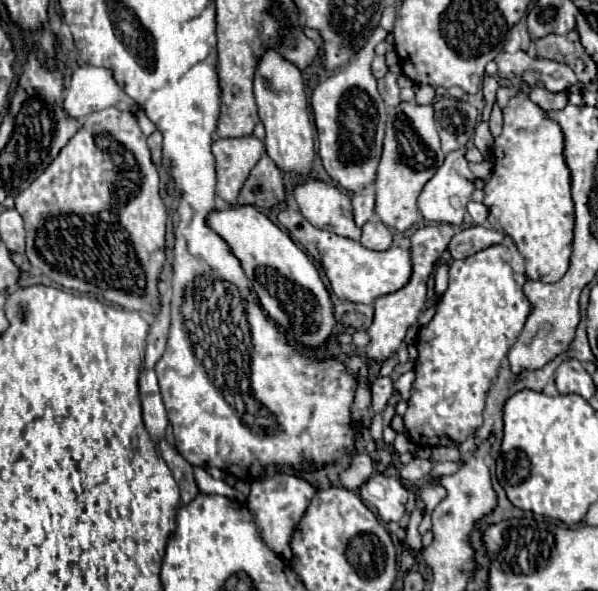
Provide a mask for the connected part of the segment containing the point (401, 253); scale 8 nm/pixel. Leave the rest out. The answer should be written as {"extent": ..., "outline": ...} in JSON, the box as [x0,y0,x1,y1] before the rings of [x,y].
{"extent":[278,207,412,303],"outline":[[[290,207],[280,211],[278,221],[290,231],[292,239],[300,241],[304,247],[310,247],[308,251],[320,253],[322,267],[324,267],[326,277],[332,285],[332,291],[338,299],[348,299],[352,303],[374,303],[376,297],[394,293],[410,281],[412,261],[410,261],[408,249],[402,249],[402,247],[390,247],[388,251],[366,249],[360,245],[360,241],[352,241],[352,239],[340,237],[336,233],[312,227],[298,211],[294,211]]]}

